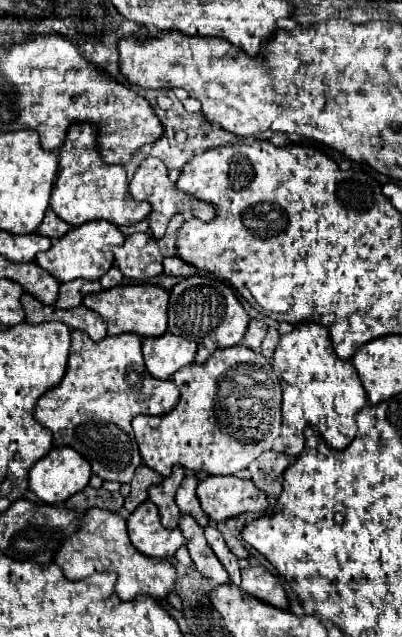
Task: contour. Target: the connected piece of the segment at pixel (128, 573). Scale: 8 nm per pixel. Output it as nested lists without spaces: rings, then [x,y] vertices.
[[[92,508],[84,514],[84,526],[80,528],[80,534],[74,534],[60,548],[54,562],[64,570],[66,578],[82,580],[82,578],[88,578],[94,572],[94,566],[102,558],[110,560],[112,570],[118,574],[116,594],[122,600],[134,600],[138,594],[146,594],[146,596],[154,598],[156,602],[160,602],[174,592],[174,584],[176,584],[176,578],[178,578],[174,564],[166,558],[148,558],[148,556],[140,554],[128,538],[124,518],[120,518],[118,514],[114,514],[110,510]]]

